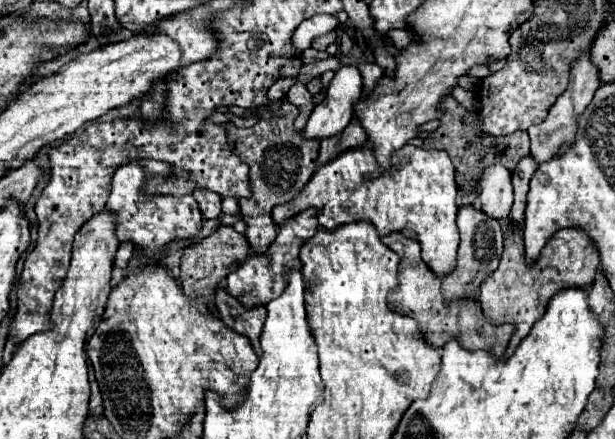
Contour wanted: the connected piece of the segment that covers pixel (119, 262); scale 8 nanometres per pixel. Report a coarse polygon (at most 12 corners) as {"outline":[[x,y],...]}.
{"outline":[[120,246],[114,256],[116,268],[126,268],[134,248]]}

